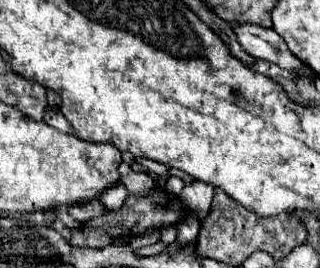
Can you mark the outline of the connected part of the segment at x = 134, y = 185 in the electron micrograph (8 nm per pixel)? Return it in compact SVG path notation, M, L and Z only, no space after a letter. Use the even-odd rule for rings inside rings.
M128 163L120 165L120 175L122 175L122 183L132 195L144 195L156 187L156 181L152 179L152 175L136 173Z

